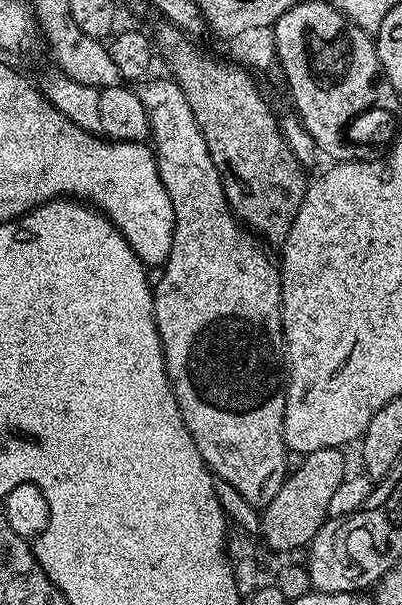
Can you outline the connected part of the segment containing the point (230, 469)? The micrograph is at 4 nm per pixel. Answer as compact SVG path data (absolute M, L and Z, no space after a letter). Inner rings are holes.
M172 77L157 78L154 82L146 81L140 87L139 95L143 108L146 109L151 135L151 149L157 155L159 180L163 180L163 188L167 188L167 196L171 196L173 209L173 243L171 252L163 263L160 271L161 279L156 279L153 286L153 315L157 331L161 337L161 347L165 357L165 367L169 383L173 389L175 400L179 404L179 412L203 456L216 477L223 479L247 504L263 508L275 500L275 492L284 484L287 477L285 455L287 447L283 436L283 416L285 415L285 383L287 381L287 355L285 352L285 333L281 330L281 272L276 261L265 255L266 247L239 221L229 206L227 196L223 192L223 184L219 172L215 168L215 160L211 160L211 152L207 152L207 140L203 140L203 132L199 132L199 124L195 124L195 116L191 112L191 104L187 104L187 96L183 96L183 88L173 81Z

